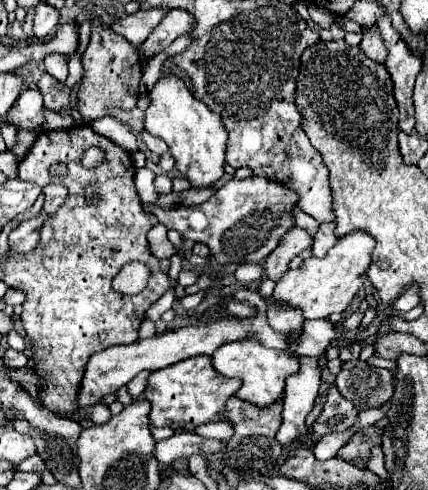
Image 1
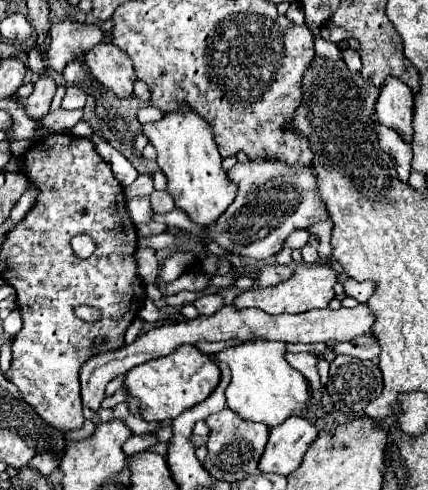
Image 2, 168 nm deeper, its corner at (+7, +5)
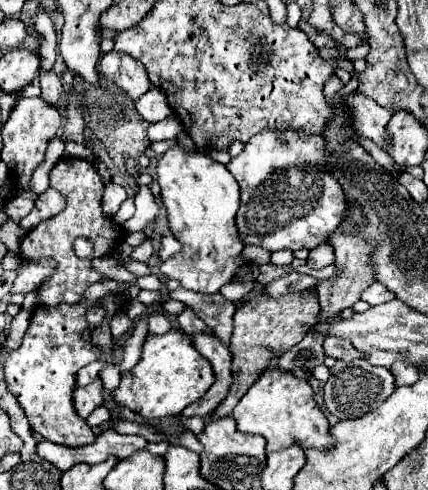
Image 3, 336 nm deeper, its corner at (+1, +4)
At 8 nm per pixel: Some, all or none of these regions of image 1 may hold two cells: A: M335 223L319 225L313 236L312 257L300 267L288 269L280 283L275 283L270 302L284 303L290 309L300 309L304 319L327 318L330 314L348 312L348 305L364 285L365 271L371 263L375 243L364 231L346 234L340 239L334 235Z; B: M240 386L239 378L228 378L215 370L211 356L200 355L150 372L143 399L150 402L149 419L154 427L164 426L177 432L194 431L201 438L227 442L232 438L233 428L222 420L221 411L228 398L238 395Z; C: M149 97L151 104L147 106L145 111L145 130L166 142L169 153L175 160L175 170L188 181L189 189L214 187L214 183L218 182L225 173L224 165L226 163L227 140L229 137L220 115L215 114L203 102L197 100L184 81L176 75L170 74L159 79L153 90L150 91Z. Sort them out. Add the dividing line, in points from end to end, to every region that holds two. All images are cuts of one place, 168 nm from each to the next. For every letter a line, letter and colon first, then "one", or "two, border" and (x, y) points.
A: two, border (338, 238), (322, 257), (312, 255)
B: two, border (221, 420), (201, 423), (192, 430)
C: one

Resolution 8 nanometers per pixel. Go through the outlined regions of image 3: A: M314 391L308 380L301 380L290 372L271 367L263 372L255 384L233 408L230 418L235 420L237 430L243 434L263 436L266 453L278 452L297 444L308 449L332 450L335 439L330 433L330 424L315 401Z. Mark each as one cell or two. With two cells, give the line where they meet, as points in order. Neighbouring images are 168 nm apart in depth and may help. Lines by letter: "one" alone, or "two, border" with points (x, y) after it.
A: one

